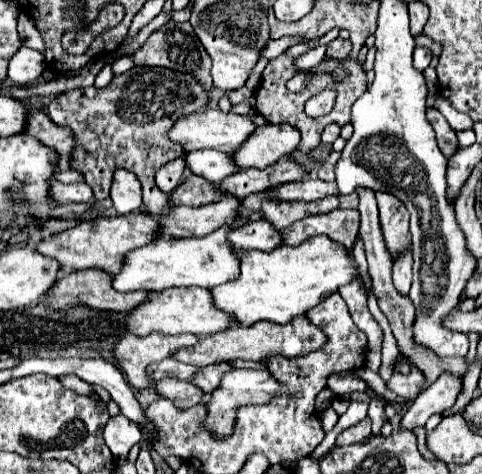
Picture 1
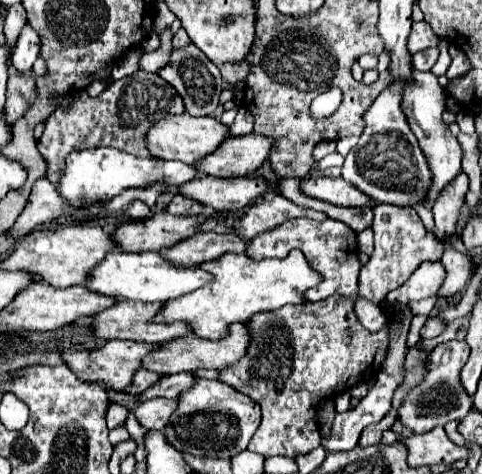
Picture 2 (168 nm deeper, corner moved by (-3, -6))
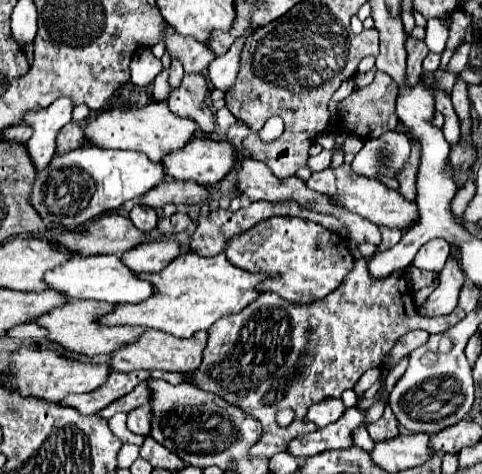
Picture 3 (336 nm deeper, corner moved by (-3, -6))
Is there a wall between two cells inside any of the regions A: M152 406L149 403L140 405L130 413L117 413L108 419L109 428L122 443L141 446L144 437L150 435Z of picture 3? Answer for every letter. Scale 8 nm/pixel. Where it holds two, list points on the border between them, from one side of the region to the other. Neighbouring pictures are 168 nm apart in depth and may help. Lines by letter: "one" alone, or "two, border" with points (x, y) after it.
A: two, border (127, 413), (126, 426), (133, 433), (139, 434), (142, 437)

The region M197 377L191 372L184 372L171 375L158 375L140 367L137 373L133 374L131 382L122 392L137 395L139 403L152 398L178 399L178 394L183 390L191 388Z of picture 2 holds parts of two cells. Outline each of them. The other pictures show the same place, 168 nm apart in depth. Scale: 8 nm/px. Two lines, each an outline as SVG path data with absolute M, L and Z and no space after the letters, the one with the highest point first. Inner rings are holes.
M140 367L137 373L133 374L130 384L126 386L126 389L123 389L122 392L140 395L140 393L144 393L144 390L149 389L149 386L155 384L159 378L160 375L156 374L156 372L150 372L150 370L145 370Z
M184 372L171 375L160 375L159 380L155 382L149 389L144 390L144 393L138 395L139 403L152 398L169 398L178 399L178 394L183 390L191 388L197 377L193 376L191 372Z

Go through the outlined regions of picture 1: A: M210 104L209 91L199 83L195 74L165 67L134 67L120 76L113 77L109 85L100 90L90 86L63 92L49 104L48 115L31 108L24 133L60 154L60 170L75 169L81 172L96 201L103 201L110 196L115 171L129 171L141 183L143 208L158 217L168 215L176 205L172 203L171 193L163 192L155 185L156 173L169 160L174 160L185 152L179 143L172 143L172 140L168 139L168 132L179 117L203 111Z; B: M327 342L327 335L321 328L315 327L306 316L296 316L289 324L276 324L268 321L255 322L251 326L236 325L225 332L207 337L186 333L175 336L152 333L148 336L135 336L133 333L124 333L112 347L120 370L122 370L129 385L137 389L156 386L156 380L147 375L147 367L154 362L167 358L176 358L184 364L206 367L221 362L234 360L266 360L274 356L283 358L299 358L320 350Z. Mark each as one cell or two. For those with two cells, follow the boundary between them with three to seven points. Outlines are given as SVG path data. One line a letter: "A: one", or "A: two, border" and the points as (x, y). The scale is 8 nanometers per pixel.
A: two, border (48, 115), (53, 122), (65, 126), (74, 136), (75, 145), (71, 151), (70, 168)
B: two, border (200, 337), (193, 345), (181, 347), (172, 357)

